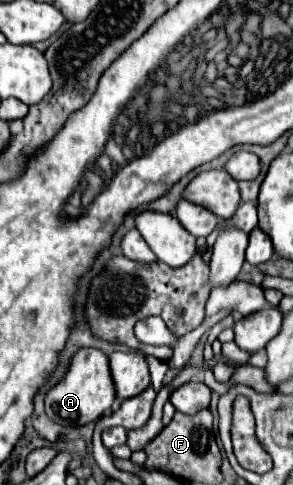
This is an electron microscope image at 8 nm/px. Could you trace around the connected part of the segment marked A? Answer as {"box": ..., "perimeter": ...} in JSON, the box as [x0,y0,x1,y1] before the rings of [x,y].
{"box":[45,348,115,426],"perimeter":[[[79,348],[71,360],[65,376],[47,390],[45,412],[61,426],[83,426],[95,422],[111,410],[115,400],[115,386],[111,384],[111,372],[107,368],[107,356],[95,348]]]}

